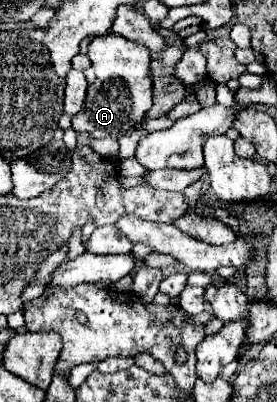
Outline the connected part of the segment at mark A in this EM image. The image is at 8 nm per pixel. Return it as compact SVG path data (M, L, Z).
M118 35L94 37L88 57L92 67L84 71L88 79L88 91L82 111L72 119L76 133L92 137L118 139L142 125L146 111L152 107L152 77L150 77L150 53L146 47L138 47Z

